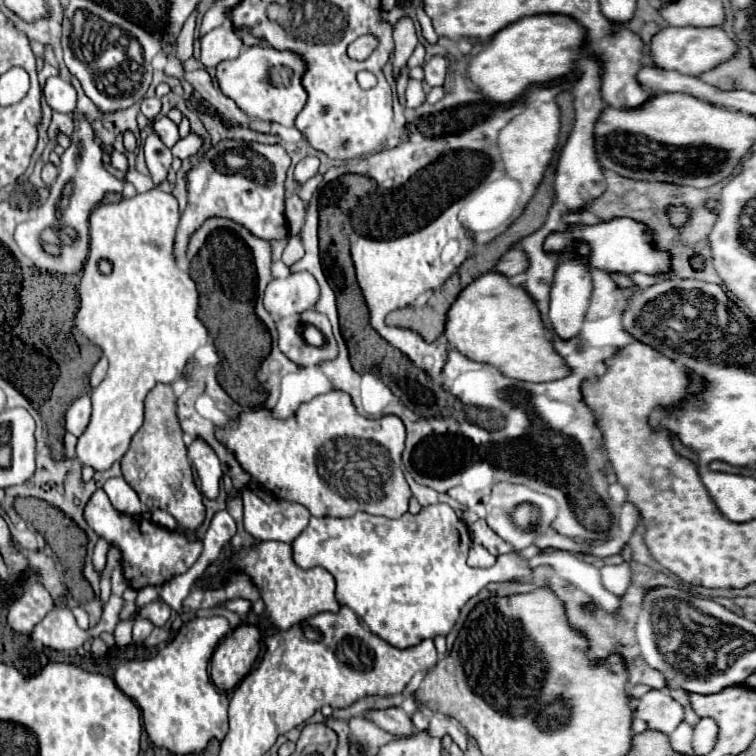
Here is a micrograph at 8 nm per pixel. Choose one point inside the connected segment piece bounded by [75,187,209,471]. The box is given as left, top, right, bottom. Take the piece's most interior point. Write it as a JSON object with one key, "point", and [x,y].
{"point":[143,315]}

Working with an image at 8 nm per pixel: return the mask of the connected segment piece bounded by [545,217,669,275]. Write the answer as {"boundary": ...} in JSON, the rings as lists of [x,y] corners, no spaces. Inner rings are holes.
{"boundary":[[[611,219],[599,225],[573,225],[567,231],[557,231],[553,235],[547,237],[545,241],[545,249],[553,251],[553,253],[565,253],[571,255],[571,243],[573,239],[583,239],[591,245],[591,267],[609,271],[609,273],[649,273],[649,275],[657,275],[657,273],[665,273],[669,269],[667,263],[667,255],[653,249],[651,247],[651,235],[645,233],[645,225],[633,219]]]}

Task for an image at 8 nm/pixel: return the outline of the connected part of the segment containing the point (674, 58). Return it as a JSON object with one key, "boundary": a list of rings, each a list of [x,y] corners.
{"boundary":[[[665,27],[651,39],[651,55],[657,67],[683,75],[701,75],[737,55],[737,43],[721,27]]]}

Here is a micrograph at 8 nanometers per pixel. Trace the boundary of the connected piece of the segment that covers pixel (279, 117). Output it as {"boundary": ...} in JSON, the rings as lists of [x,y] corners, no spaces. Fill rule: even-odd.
{"boundary":[[[255,45],[255,47],[243,49],[237,59],[219,63],[217,83],[219,83],[219,89],[227,97],[231,97],[237,103],[237,107],[249,117],[275,121],[285,127],[291,127],[295,123],[295,117],[307,103],[307,91],[301,83],[305,71],[307,71],[307,63],[301,53],[279,51],[271,45],[265,45],[265,47]],[[271,67],[273,67],[273,75],[271,75]]]}

